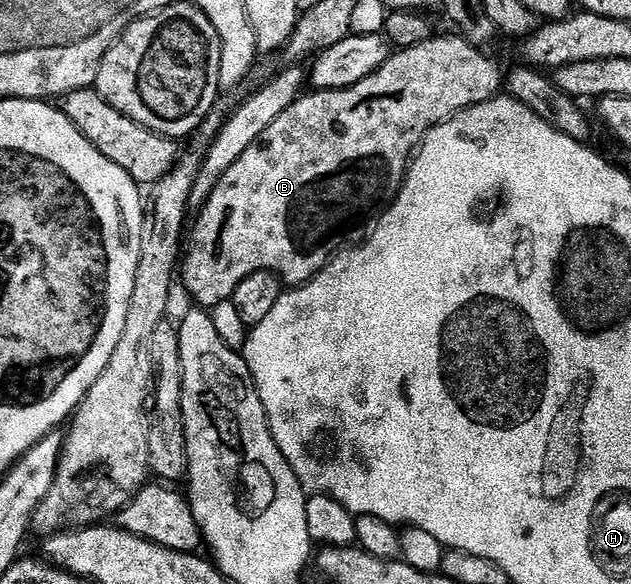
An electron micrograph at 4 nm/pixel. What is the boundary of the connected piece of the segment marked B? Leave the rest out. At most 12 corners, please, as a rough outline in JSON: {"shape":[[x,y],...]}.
{"shape":[[459,35],[308,91],[218,179],[182,253],[211,307],[365,240],[499,63]]}

